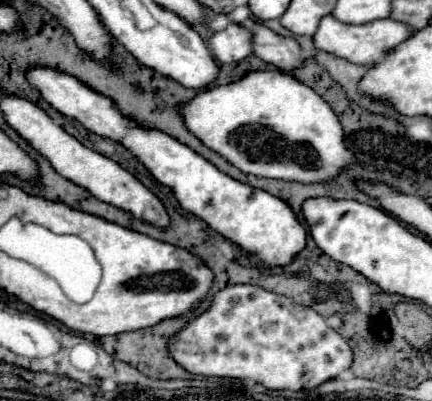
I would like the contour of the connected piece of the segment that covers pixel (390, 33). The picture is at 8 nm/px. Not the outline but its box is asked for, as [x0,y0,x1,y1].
[313,16,413,66]

